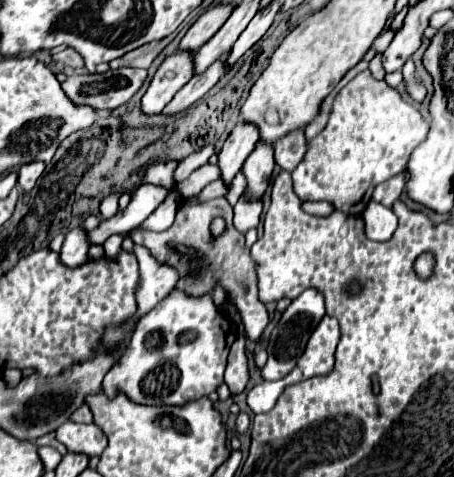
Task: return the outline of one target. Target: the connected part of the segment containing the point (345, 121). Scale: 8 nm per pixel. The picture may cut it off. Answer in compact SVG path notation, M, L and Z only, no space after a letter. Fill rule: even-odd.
M364 70L352 82L348 82L334 98L326 128L316 138L310 140L302 164L292 172L294 192L302 202L326 200L340 212L362 214L362 210L370 202L372 190L380 182L400 174L408 166L412 150L426 138L426 128L428 128L426 120L410 102L402 100L402 96L394 88L390 88L384 80L382 82L374 80L370 76L370 70Z

